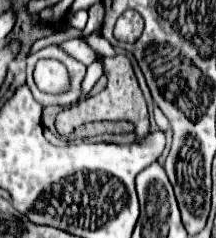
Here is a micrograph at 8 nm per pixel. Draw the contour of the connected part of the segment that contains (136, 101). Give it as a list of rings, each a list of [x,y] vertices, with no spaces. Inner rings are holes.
[[[103,57],[103,69],[105,69],[105,75],[109,79],[107,87],[101,93],[97,93],[95,97],[85,97],[75,105],[65,107],[55,119],[57,133],[67,137],[77,127],[91,123],[91,121],[131,121],[135,125],[135,137],[137,137],[135,141],[143,141],[149,135],[149,113],[147,113],[145,97],[139,89],[131,61],[127,57],[113,57],[113,59]]]

